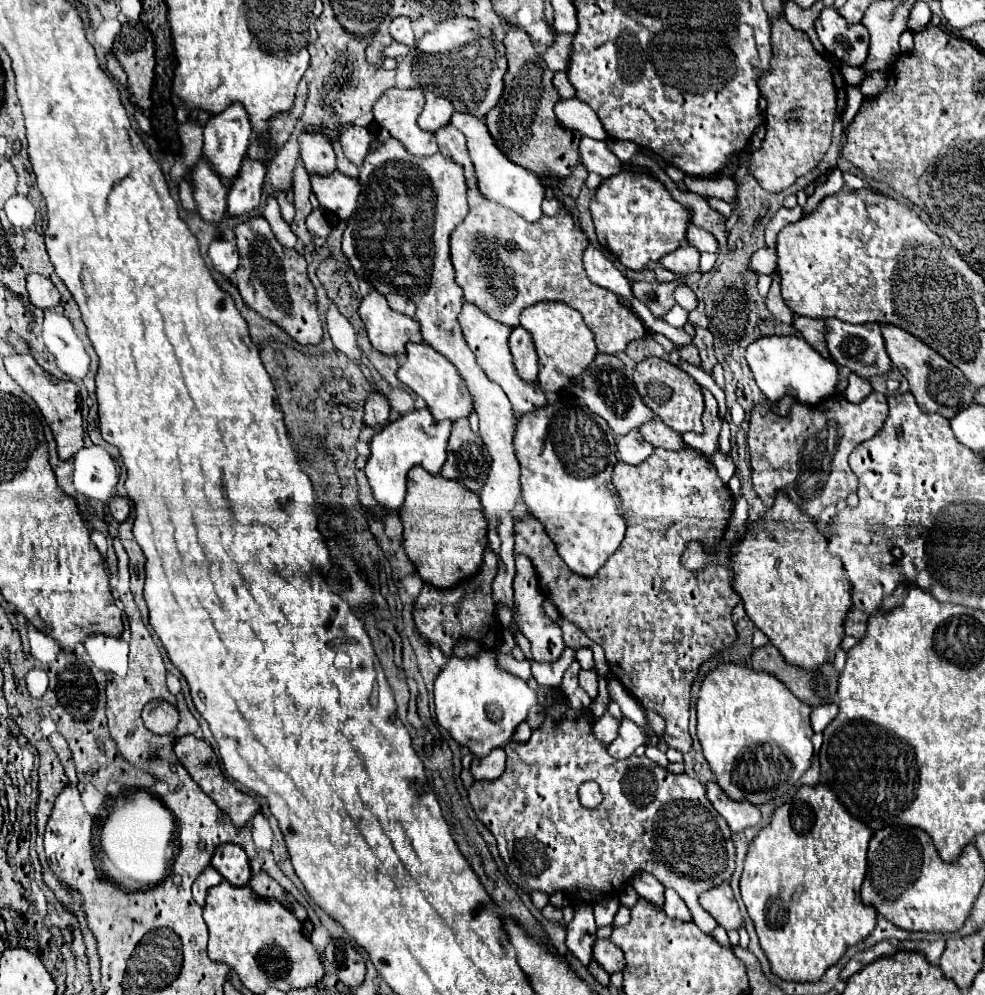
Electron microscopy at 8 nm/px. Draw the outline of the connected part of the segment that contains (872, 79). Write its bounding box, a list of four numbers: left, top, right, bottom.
[860,71,886,97]

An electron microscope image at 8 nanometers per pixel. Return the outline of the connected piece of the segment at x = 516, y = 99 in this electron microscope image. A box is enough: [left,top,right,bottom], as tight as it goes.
[486,26,580,178]

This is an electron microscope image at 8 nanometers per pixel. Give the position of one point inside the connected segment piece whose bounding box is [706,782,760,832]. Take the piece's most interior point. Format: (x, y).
(739, 815)

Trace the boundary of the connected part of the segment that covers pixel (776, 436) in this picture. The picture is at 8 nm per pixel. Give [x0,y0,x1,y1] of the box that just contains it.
[748,392,888,518]

